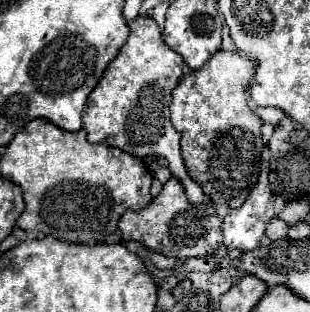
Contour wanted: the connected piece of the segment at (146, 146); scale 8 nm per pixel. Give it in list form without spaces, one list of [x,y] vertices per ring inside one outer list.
[[[136,17],[130,25],[130,37],[122,45],[116,59],[104,71],[100,83],[88,97],[86,109],[82,113],[82,127],[88,133],[90,143],[108,143],[134,157],[164,157],[168,169],[186,189],[192,203],[206,203],[208,197],[202,189],[188,177],[182,153],[180,135],[170,123],[170,103],[172,89],[182,77],[184,59],[174,53],[162,41],[162,31],[152,17]]]

